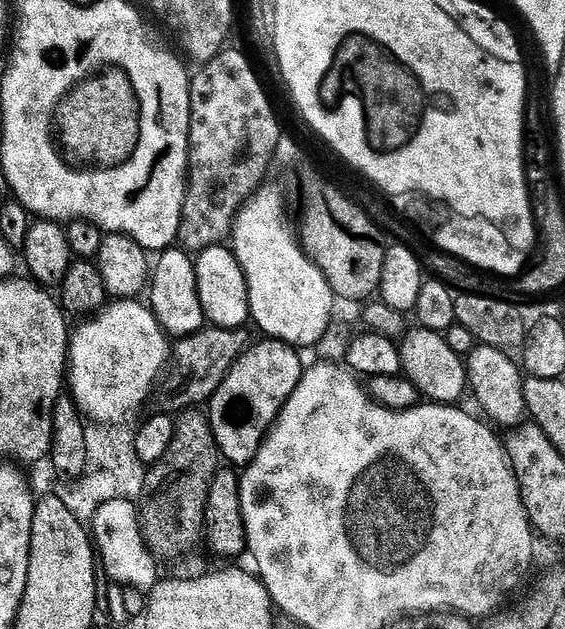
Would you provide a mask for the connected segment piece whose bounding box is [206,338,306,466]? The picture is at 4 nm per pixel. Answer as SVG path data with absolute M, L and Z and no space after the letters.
M264 338L261 341L245 348L206 408L221 457L232 466L251 465L260 453L260 445L280 419L284 403L304 376L306 364L300 361L301 353L297 349L281 340Z

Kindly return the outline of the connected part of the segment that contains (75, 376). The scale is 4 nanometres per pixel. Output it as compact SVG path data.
M139 299L135 300L116 300L108 307L105 307L103 311L99 313L96 319L92 318L89 324L84 324L80 329L73 331L70 336L70 343L68 345L68 363L70 365L70 394L76 402L76 407L80 409L81 413L89 421L102 423L102 424L120 424L124 422L124 419L147 398L152 392L152 386L154 380L158 380L163 368L167 365L167 360L170 355L170 340L167 333L158 323L157 318L152 313L151 307L147 303L141 302Z

